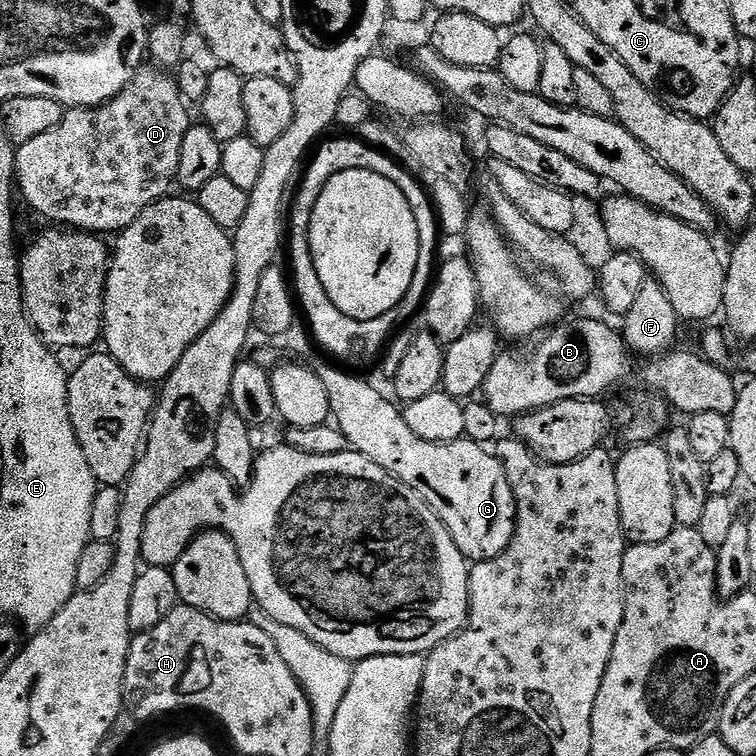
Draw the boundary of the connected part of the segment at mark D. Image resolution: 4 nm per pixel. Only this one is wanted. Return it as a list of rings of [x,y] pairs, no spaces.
[[[142,66],[134,74],[132,81],[113,100],[107,100],[106,103],[99,104],[96,108],[69,108],[65,111],[62,122],[58,122],[58,126],[54,126],[54,130],[46,130],[46,134],[38,134],[38,138],[30,138],[30,142],[19,145],[15,149],[15,187],[18,189],[19,195],[20,192],[24,195],[25,202],[38,215],[52,220],[48,222],[53,225],[67,226],[72,230],[93,234],[105,234],[104,232],[119,234],[130,227],[151,204],[155,204],[157,200],[163,200],[169,195],[168,187],[174,184],[178,174],[178,157],[182,155],[182,142],[186,138],[188,129],[194,123],[193,117],[188,117],[188,111],[190,111],[189,105],[186,103],[184,95],[181,94],[179,86],[176,85],[175,75],[169,74],[159,66]]]

